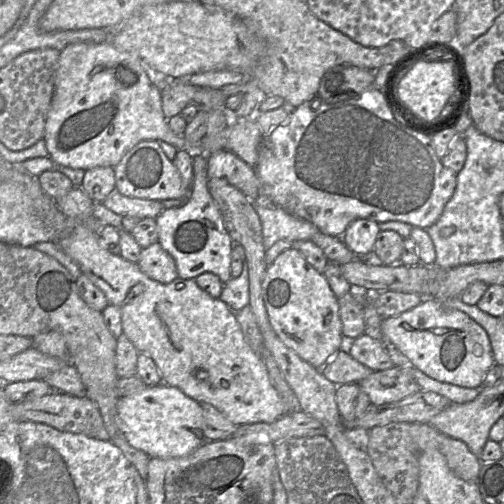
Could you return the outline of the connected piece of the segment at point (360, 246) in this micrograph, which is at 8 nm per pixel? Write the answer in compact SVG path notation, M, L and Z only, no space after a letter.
M356 219L345 230L342 240L359 257L371 257L377 238L379 223L368 219Z

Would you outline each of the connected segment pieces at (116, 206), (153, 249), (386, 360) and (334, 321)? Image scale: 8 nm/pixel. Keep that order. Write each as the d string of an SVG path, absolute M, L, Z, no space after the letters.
M116 189L102 204L122 217L131 216L139 219L156 218L164 210L162 201L124 196Z
M156 242L140 253L138 266L149 278L168 284L178 277L174 258Z
M363 334L350 343L349 355L372 371L394 367L382 342Z
M287 249L268 266L262 290L271 326L279 339L301 359L321 369L338 353L342 344L338 298L324 274L311 266L300 250Z

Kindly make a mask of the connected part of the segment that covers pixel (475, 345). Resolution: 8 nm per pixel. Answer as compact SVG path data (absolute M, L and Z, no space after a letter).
M425 298L418 306L408 311L383 318L380 327L385 339L393 344L413 367L439 382L480 390L486 374L495 365L486 331L462 311L448 308L434 298Z

